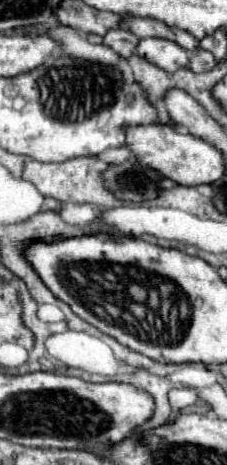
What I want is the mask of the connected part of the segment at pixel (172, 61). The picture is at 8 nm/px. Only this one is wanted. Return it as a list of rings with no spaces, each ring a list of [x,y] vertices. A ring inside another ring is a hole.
[[[157,37],[141,39],[137,43],[137,53],[143,55],[145,59],[151,59],[151,63],[159,63],[159,67],[163,67],[165,71],[177,71],[179,67],[189,65],[187,51],[179,47],[175,41],[167,39],[157,39]]]

